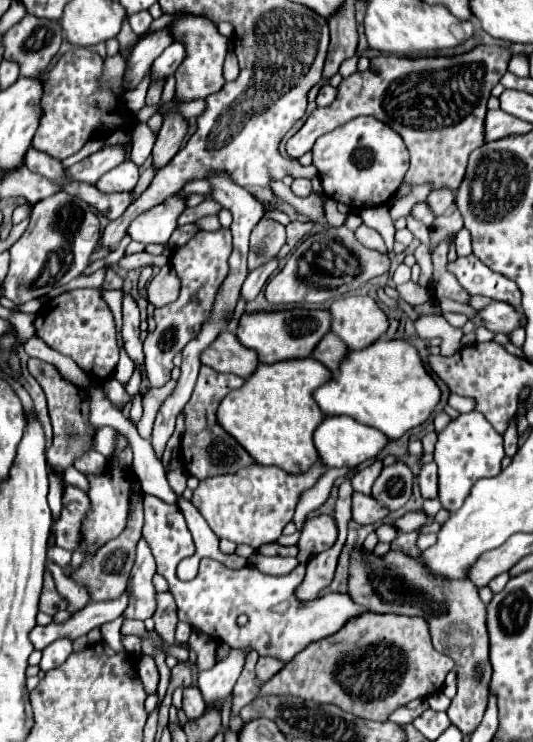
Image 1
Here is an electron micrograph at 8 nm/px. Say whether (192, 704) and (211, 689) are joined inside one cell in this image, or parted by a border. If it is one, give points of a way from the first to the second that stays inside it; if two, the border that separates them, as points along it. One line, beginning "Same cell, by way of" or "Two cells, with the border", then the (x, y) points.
Two cells, with the border (197, 687), (200, 689), (200, 692), (202, 693), (202, 698), (208, 706)

